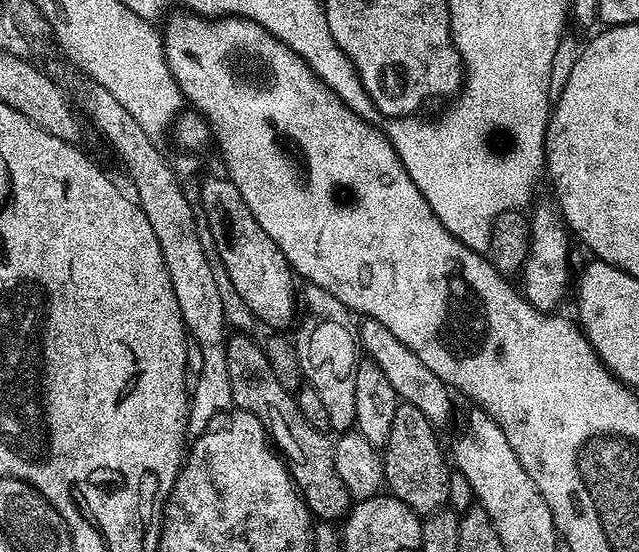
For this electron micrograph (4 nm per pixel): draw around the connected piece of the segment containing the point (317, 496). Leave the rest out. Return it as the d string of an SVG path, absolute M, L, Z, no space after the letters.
M233 334L228 337L225 345L227 352L227 374L231 374L231 394L234 405L240 411L255 414L261 423L265 425L269 439L275 445L276 451L283 457L285 466L293 477L293 484L301 493L301 499L308 506L310 513L321 522L337 522L349 513L351 497L347 494L347 486L339 479L339 473L335 470L335 458L333 457L334 441L325 437L326 433L320 428L313 428L303 414L299 414L296 395L290 389L279 383L275 378L271 366L267 363L265 349L249 337L249 334Z

